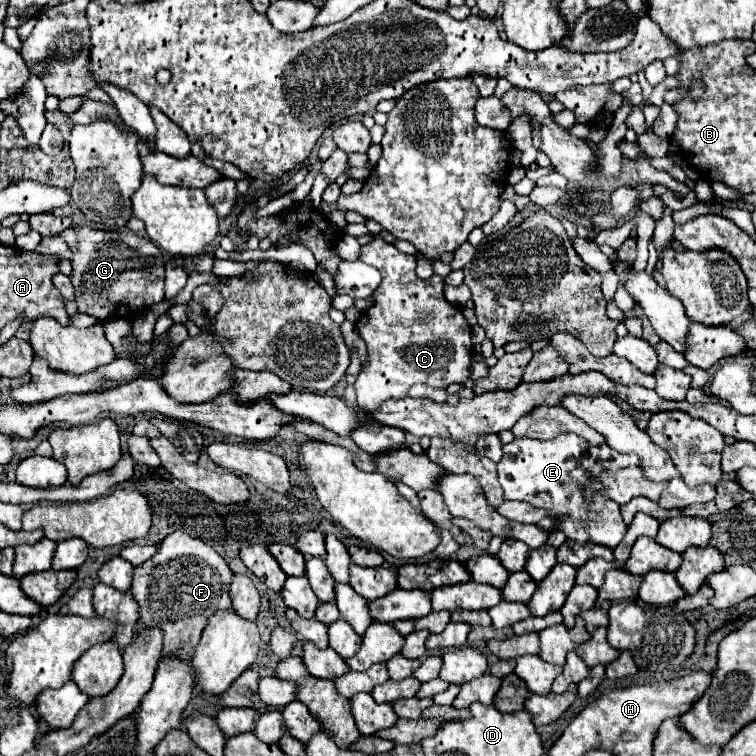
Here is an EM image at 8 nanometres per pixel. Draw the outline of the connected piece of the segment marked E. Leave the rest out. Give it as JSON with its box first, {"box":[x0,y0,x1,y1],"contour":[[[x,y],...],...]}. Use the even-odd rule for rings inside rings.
{"box":[498,433,640,531],"contour":[[[562,433],[560,437],[554,437],[550,441],[540,441],[540,439],[514,439],[512,443],[502,447],[502,459],[498,463],[498,481],[504,489],[504,499],[514,499],[514,501],[524,501],[530,503],[538,509],[546,509],[552,513],[554,519],[564,519],[572,517],[584,525],[588,531],[594,525],[594,513],[590,511],[590,503],[594,495],[604,495],[606,487],[604,481],[600,479],[604,473],[616,473],[626,467],[638,467],[640,457],[630,455],[630,453],[620,453],[612,449],[610,445],[592,445],[586,439],[578,437],[576,433]]]}

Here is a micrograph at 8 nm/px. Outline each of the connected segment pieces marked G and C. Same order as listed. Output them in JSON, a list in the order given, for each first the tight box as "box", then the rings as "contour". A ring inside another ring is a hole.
[{"box":[72,225,164,321],"contour":[[[88,225],[76,227],[78,249],[72,253],[72,285],[76,307],[98,321],[132,319],[164,297],[162,251],[148,239],[128,231],[102,231]]]},{"box":[354,237,472,413],"contour":[[[374,237],[372,243],[362,247],[360,261],[374,265],[382,273],[382,283],[374,291],[374,305],[368,311],[364,311],[356,323],[356,331],[364,339],[366,355],[368,355],[366,367],[356,377],[354,383],[357,405],[368,413],[374,413],[388,399],[408,397],[408,391],[414,383],[426,383],[436,389],[446,389],[452,383],[468,381],[470,363],[472,363],[472,331],[462,315],[462,309],[446,301],[442,293],[444,279],[440,275],[432,275],[430,279],[418,279],[416,257],[398,251],[382,237]]]}]

